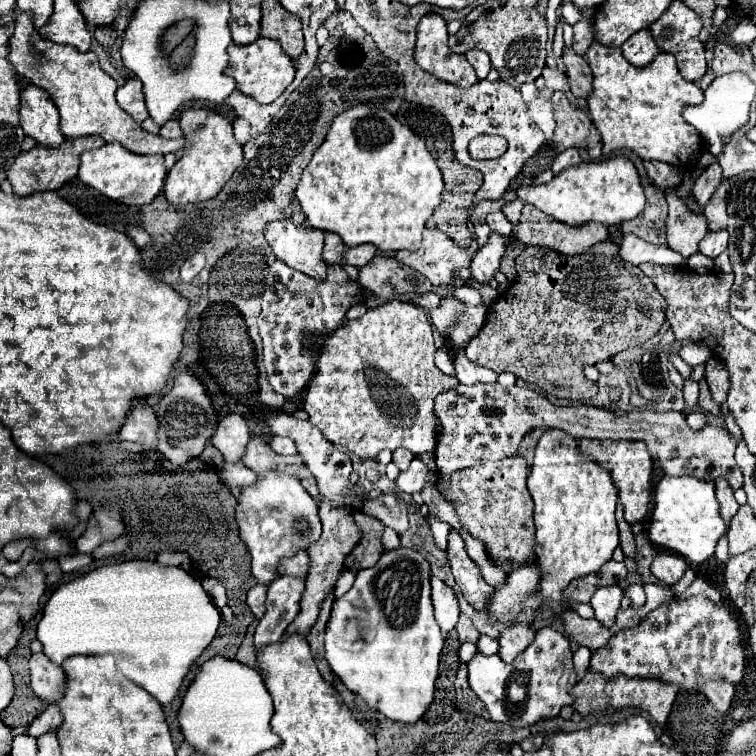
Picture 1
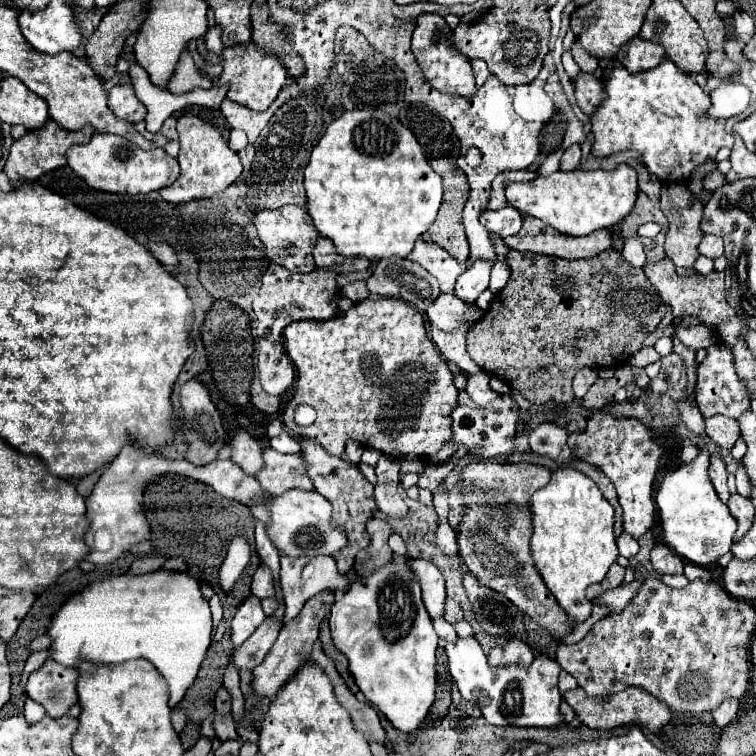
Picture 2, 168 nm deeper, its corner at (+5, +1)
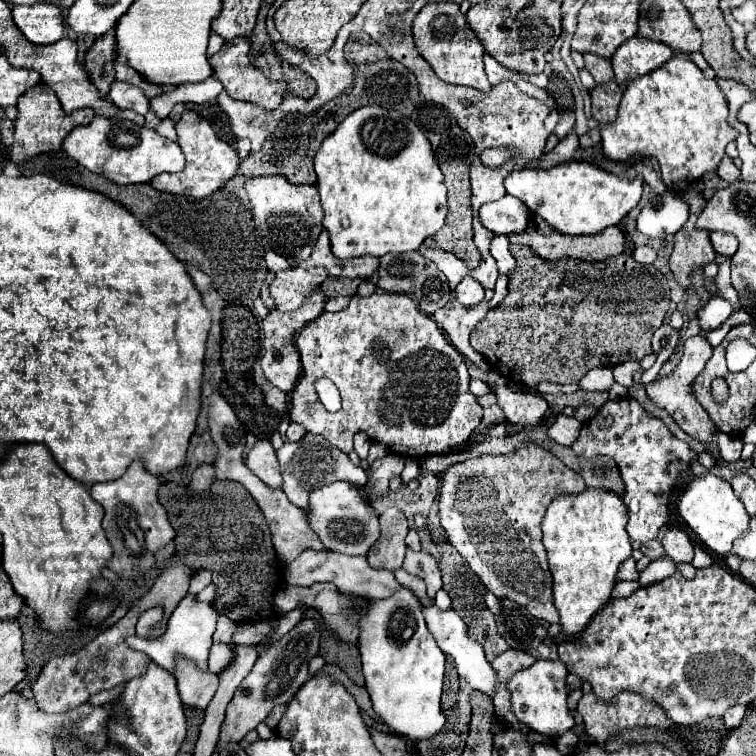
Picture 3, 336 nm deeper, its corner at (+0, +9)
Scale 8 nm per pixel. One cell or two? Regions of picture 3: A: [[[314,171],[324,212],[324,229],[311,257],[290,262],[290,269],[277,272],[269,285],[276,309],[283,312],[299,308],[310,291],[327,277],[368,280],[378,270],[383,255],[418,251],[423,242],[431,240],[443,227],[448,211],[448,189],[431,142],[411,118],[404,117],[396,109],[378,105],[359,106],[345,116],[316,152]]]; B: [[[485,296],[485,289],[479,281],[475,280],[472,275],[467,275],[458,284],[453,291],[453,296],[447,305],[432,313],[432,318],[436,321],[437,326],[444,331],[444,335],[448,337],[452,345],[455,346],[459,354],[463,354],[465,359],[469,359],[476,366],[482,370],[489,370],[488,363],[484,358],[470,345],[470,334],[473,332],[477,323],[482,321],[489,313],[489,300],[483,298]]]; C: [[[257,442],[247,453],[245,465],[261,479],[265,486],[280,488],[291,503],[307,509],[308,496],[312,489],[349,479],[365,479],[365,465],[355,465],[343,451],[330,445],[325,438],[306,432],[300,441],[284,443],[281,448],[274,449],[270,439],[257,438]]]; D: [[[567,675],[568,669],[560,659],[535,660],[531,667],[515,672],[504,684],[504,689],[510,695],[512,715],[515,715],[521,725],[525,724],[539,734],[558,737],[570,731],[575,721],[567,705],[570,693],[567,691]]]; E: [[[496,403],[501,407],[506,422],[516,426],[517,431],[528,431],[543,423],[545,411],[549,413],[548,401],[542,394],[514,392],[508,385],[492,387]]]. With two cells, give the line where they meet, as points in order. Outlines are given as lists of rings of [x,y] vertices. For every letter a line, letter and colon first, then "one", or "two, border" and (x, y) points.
A: two, border (324, 229), (329, 235), (330, 250), (336, 256), (351, 258), (368, 254), (379, 258)
B: two, border (453, 296), (466, 306), (471, 306), (483, 299)
C: two, border (276, 450), (275, 456), (282, 478), (280, 487)
D: one
E: one

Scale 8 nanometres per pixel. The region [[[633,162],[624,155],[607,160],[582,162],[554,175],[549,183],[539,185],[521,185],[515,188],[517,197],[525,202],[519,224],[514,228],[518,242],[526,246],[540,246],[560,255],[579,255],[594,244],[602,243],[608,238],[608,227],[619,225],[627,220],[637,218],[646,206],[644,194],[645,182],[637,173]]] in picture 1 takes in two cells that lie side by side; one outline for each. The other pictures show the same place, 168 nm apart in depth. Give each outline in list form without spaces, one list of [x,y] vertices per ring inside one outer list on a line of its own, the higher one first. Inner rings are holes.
[[[624,155],[607,160],[582,162],[554,175],[549,183],[521,185],[515,188],[517,197],[536,206],[548,216],[569,226],[580,227],[598,222],[611,227],[637,218],[646,206],[645,182],[637,173],[633,162]]]
[[[525,203],[519,224],[514,228],[514,236],[518,242],[526,246],[540,246],[552,251],[560,252],[560,255],[579,255],[594,244],[602,243],[608,238],[608,227],[598,222],[586,223],[580,227],[569,226],[555,220],[552,216],[544,214],[536,206]]]

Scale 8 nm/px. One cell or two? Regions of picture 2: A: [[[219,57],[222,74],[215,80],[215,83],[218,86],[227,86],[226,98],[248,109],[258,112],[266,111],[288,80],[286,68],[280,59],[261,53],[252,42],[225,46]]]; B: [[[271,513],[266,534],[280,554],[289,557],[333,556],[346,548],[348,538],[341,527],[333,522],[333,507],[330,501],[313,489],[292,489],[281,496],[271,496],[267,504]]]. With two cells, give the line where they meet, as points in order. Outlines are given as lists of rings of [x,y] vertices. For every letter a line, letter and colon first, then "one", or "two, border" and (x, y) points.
A: one
B: one

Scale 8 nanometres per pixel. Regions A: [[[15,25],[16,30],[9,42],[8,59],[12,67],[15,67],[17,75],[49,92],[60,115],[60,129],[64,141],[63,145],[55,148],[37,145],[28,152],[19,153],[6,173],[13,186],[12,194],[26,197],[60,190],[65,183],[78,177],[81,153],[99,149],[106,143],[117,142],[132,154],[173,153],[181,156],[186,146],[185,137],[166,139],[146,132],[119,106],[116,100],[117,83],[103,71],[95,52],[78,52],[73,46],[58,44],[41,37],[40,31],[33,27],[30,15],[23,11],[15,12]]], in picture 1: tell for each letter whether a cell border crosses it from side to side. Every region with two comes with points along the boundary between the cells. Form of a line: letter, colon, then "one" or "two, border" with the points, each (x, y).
A: two, border (64, 139), (87, 134), (98, 134), (106, 142)

